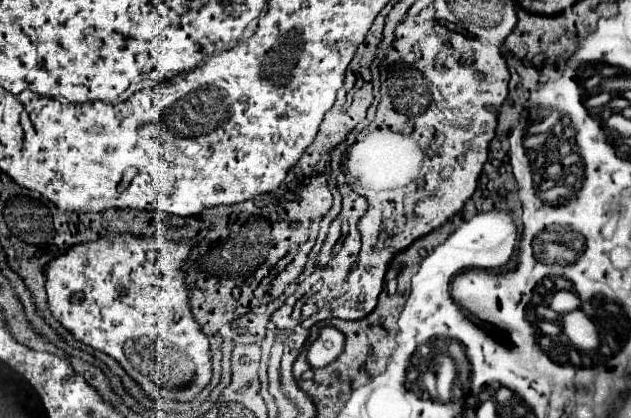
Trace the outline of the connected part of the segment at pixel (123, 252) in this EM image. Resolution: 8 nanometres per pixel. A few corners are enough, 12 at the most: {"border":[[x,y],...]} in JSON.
{"border":[[105,236],[45,268],[53,316],[157,402],[211,380],[189,242]]}

